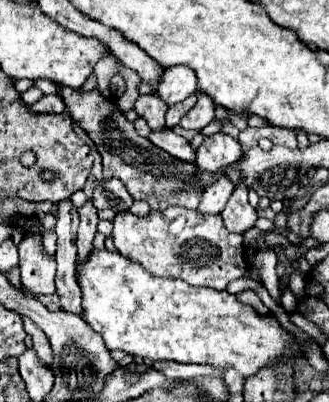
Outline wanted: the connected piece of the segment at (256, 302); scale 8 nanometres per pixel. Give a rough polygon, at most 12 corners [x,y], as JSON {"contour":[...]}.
{"contour":[[251,290],[239,292],[237,300],[253,306],[259,314],[268,315],[267,307],[261,307],[261,300]]}

